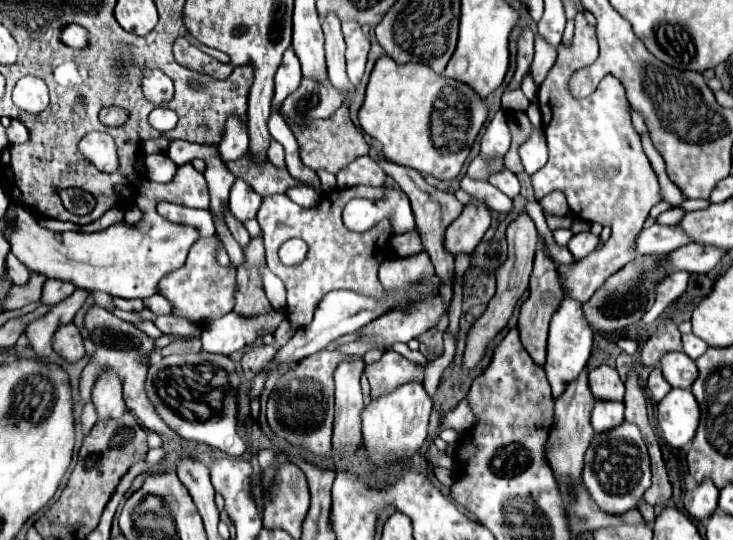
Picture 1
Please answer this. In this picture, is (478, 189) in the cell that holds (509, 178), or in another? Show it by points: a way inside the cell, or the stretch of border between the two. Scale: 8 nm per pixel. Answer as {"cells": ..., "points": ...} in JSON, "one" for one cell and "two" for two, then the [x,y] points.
{"cells":"two","points":[[487,181],[490,182],[492,186],[498,188],[498,190],[501,190],[510,199],[512,199]]}

